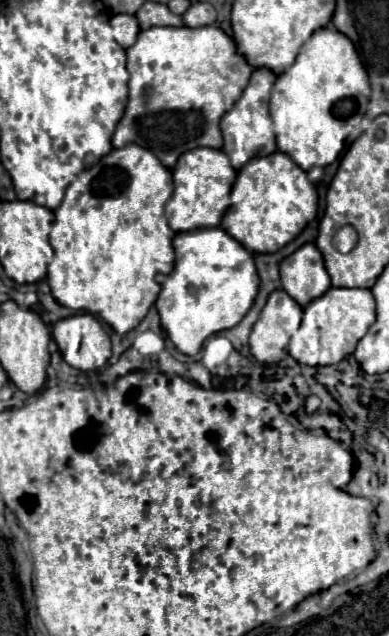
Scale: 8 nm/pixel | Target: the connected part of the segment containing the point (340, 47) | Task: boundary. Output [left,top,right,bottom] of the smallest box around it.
[249,26,369,170]

